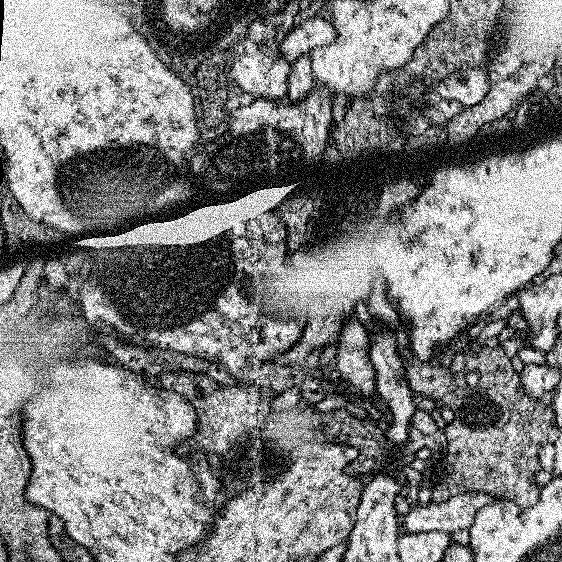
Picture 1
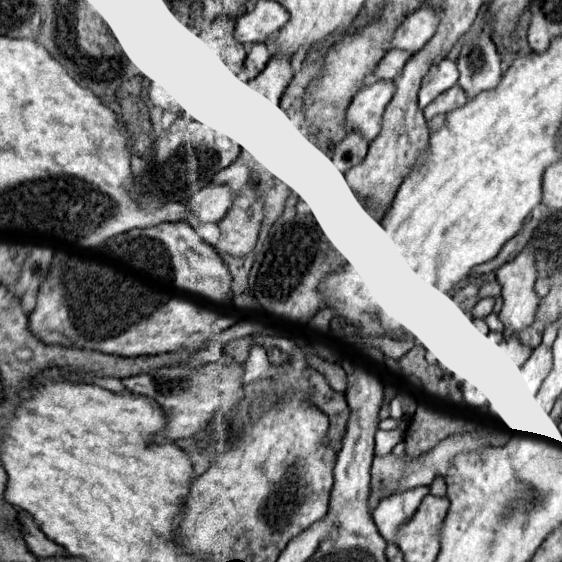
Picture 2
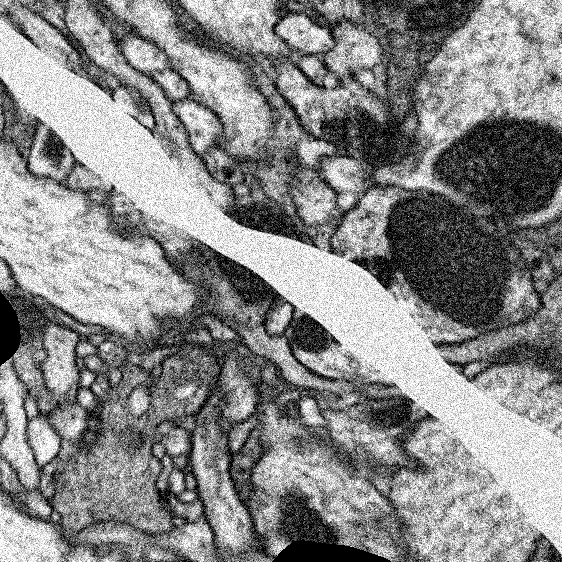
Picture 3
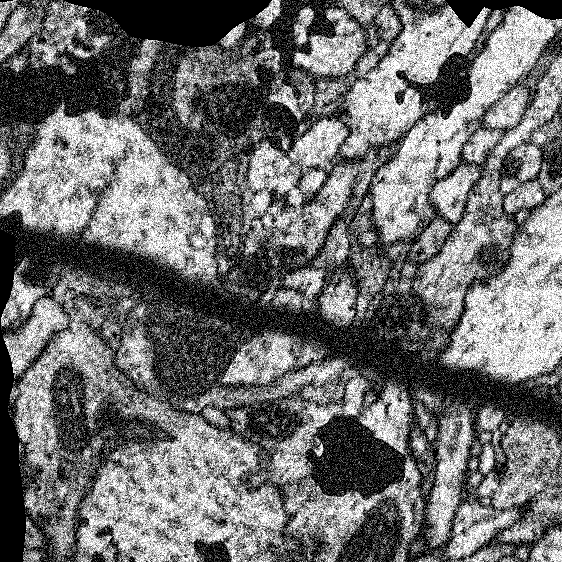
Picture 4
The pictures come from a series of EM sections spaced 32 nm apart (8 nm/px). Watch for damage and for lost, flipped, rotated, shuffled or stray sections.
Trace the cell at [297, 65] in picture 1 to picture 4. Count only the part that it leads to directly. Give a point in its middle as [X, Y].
[311, 183]

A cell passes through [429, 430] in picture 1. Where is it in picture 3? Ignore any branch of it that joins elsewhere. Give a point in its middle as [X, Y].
[178, 442]

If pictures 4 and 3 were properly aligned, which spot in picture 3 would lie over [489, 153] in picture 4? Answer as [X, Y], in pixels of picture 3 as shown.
[161, 90]

